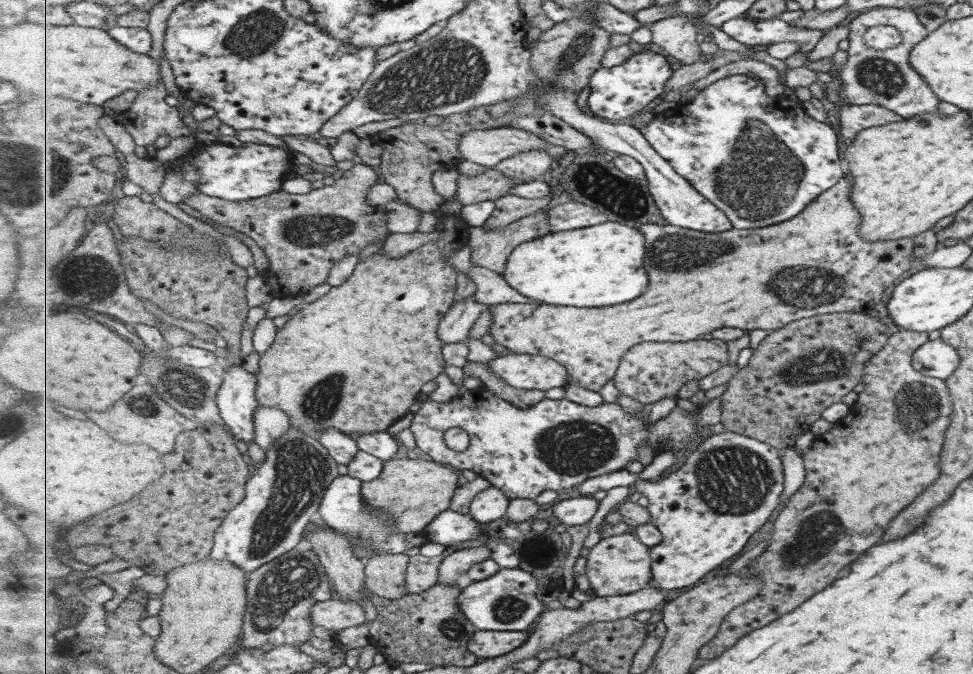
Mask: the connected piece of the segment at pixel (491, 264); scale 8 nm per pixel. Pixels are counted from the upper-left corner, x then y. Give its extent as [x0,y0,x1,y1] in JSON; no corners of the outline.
[468,209,551,274]

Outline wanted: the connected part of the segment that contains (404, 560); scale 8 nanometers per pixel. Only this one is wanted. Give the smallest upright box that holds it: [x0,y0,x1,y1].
[366,554,410,599]

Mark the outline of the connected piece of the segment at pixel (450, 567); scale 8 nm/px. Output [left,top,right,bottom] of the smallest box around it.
[438,545,491,584]

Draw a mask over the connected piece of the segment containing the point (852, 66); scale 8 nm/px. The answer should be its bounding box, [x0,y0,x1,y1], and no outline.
[838,7,941,119]

